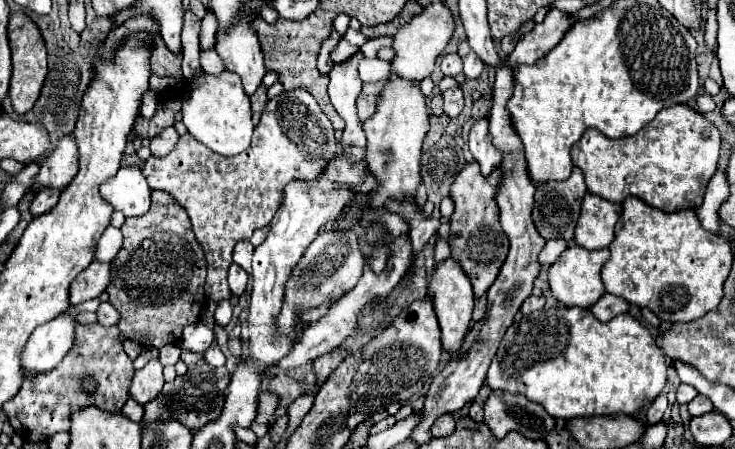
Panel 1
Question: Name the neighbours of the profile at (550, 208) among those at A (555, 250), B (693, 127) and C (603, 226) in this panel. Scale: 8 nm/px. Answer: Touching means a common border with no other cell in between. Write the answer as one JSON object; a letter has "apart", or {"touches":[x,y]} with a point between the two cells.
{"A":{"touches":[561,239]},"B":{"touches":[583,176]},"C":{"touches":[578,216]}}

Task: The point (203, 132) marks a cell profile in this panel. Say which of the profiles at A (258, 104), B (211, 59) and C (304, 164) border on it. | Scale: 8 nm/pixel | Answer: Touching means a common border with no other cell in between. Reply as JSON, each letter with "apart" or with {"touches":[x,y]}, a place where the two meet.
{"A":{"touches":[251,111]},"B":{"touches":[213,74]},"C":{"touches":[217,152]}}

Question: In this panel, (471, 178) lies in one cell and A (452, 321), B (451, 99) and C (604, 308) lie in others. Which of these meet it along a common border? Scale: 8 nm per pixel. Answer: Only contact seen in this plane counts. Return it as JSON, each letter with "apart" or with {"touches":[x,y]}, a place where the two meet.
{"A":{"touches":[465,274]},"B":"apart","C":"apart"}

